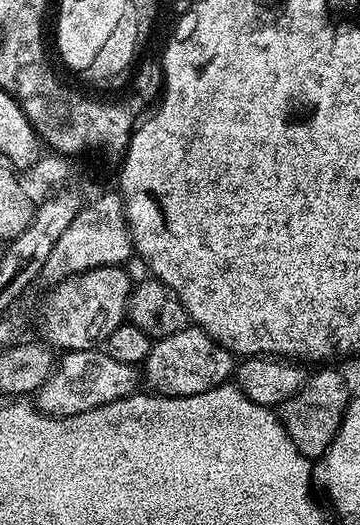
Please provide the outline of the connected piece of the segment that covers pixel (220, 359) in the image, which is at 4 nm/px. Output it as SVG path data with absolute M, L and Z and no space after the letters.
M187 325L171 337L156 340L143 364L143 379L148 390L158 395L187 397L195 393L207 393L211 389L228 384L235 375L235 356L219 345L196 325Z

